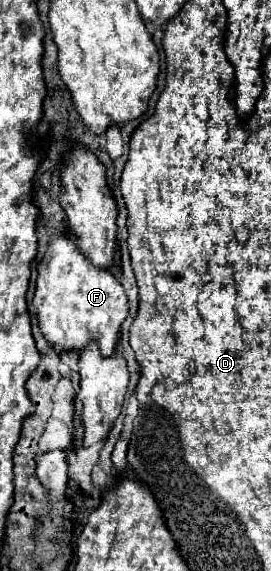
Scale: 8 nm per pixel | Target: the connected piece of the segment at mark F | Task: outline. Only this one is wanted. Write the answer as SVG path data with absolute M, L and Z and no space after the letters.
M56 234L38 264L34 306L44 338L58 350L82 350L90 340L100 344L102 354L112 354L120 326L128 316L128 298L122 284L108 272L96 268L80 250L74 234Z

